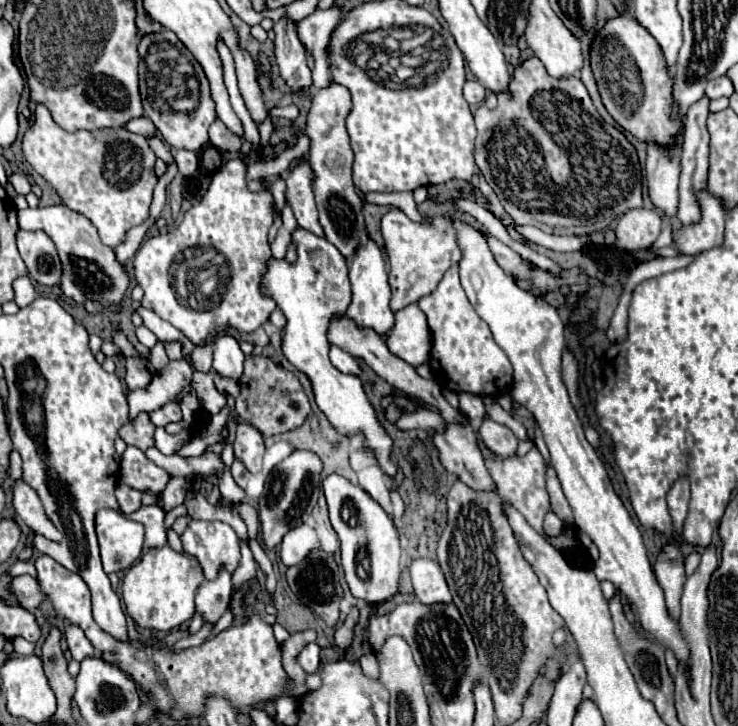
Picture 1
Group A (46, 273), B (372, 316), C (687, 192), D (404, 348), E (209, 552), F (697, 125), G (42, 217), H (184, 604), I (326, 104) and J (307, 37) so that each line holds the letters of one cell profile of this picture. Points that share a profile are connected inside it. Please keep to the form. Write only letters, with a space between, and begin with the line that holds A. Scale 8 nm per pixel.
A
B
C F
D
E
G
H
I
J

